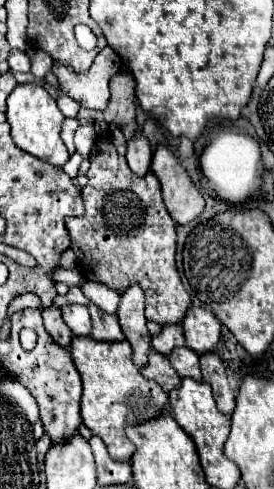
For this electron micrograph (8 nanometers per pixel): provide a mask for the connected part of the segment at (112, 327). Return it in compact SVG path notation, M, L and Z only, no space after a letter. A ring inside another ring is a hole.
M89 302L89 314L91 314L91 320L93 320L91 336L93 336L95 340L119 342L119 340L125 338L123 332L121 332L121 326L119 326L115 314L103 312L103 310L101 310L99 306L95 306L93 302Z

